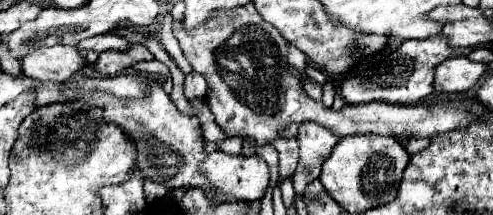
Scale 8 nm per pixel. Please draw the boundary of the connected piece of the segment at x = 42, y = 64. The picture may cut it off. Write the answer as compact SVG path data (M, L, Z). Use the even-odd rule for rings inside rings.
M67 45L41 47L23 59L23 71L27 77L49 79L59 83L67 81L71 75L79 73L87 65L87 59L81 57L75 47Z

